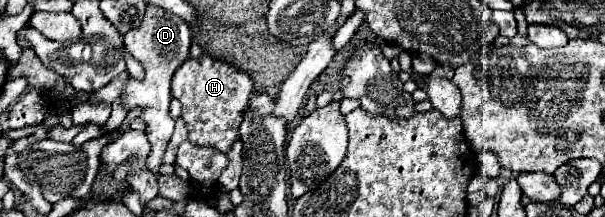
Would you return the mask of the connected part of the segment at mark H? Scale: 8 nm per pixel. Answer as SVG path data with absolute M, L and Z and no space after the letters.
M210 54L188 58L172 78L172 94L182 102L182 118L190 130L188 138L192 138L192 144L218 148L220 152L228 152L238 140L240 114L244 112L244 104L248 104L248 96L252 96L252 92L254 84L248 74L226 62L212 60Z

